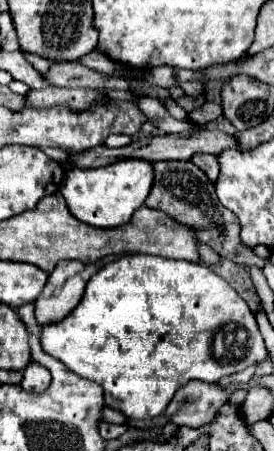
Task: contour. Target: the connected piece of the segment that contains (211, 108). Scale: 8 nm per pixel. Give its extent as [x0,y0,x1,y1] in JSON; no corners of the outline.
[189,102,221,126]

